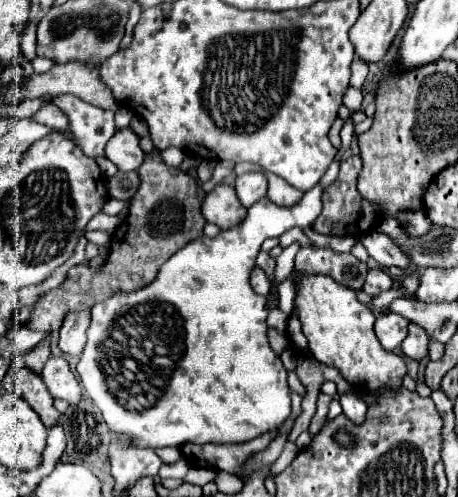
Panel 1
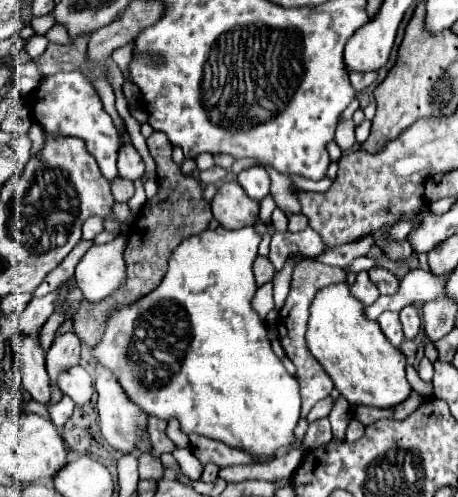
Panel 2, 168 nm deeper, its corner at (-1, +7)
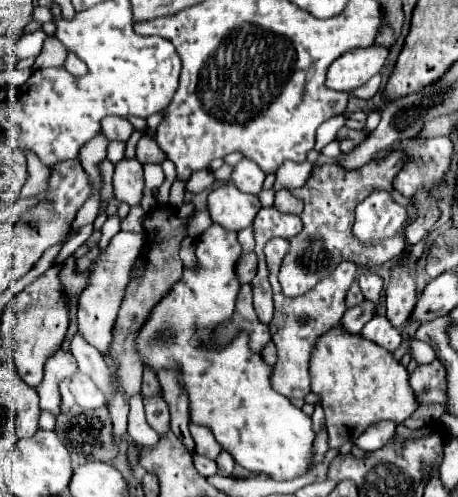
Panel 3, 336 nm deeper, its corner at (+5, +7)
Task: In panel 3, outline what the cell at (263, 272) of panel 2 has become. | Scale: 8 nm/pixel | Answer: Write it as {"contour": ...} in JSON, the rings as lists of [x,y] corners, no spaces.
{"contour":[[[242,253],[240,259],[236,261],[236,277],[240,283],[250,283],[254,279],[254,269],[256,269],[256,257],[254,253]]]}

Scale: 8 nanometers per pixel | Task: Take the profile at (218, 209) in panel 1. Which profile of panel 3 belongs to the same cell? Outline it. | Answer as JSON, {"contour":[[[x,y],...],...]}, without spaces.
{"contour":[[[224,183],[208,195],[208,211],[214,223],[226,231],[240,231],[250,227],[260,211],[258,195],[242,193],[234,183]]]}

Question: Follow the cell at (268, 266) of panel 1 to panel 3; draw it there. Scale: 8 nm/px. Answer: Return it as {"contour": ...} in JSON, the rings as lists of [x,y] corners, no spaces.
{"contour":[[[246,227],[242,231],[238,231],[238,243],[242,245],[242,249],[248,253],[248,251],[254,251],[254,235],[252,235],[252,227]]]}

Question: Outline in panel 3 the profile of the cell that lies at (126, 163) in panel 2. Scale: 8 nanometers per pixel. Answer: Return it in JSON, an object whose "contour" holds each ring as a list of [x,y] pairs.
{"contour":[[[122,159],[114,169],[114,197],[130,207],[140,205],[144,191],[142,165],[136,159]]]}

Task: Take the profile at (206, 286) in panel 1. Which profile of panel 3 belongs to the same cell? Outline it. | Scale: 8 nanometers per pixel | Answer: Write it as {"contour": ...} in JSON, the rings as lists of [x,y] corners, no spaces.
{"contour":[[[212,223],[212,225],[196,239],[196,257],[198,257],[200,269],[198,269],[198,271],[186,269],[184,275],[182,275],[182,279],[180,279],[180,281],[170,289],[170,293],[166,293],[166,297],[154,307],[154,313],[150,315],[150,321],[146,321],[146,325],[142,327],[142,333],[140,333],[140,337],[138,337],[138,353],[142,353],[142,361],[144,361],[144,363],[150,363],[154,369],[160,369],[160,367],[166,367],[166,365],[178,367],[178,369],[180,369],[180,373],[182,373],[182,375],[180,375],[180,377],[182,377],[182,387],[184,387],[184,389],[188,391],[188,395],[190,395],[190,415],[192,415],[192,421],[198,423],[198,425],[210,427],[212,433],[214,433],[214,437],[216,437],[216,441],[234,457],[234,461],[236,461],[238,465],[242,465],[244,469],[248,469],[248,471],[252,471],[252,473],[268,475],[268,477],[272,477],[274,481],[292,481],[292,479],[296,479],[296,477],[306,475],[306,473],[310,471],[312,463],[314,463],[314,447],[312,447],[312,445],[314,445],[316,433],[314,433],[314,429],[312,429],[312,419],[310,419],[308,415],[304,415],[302,409],[294,407],[284,395],[280,395],[280,393],[276,393],[276,391],[272,389],[272,385],[270,385],[270,365],[266,365],[266,363],[262,361],[260,355],[250,353],[250,349],[248,349],[248,345],[246,345],[246,333],[240,333],[228,347],[224,347],[224,349],[220,349],[220,351],[212,351],[212,349],[210,349],[210,347],[212,347],[212,331],[214,331],[214,327],[216,327],[218,323],[222,323],[224,319],[228,319],[228,317],[232,315],[232,311],[234,311],[234,301],[236,301],[236,295],[238,295],[238,289],[240,289],[240,283],[238,283],[238,279],[234,277],[234,261],[238,261],[240,253],[242,253],[242,247],[240,247],[238,241],[236,241],[236,233],[218,227],[218,223]]]}

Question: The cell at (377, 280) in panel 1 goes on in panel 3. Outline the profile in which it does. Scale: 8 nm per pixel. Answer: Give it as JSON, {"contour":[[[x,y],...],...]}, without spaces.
{"contour":[[[362,273],[358,277],[358,283],[360,283],[360,289],[362,289],[362,295],[368,299],[368,301],[378,301],[380,299],[380,293],[382,293],[382,277],[376,275],[376,273]]]}

